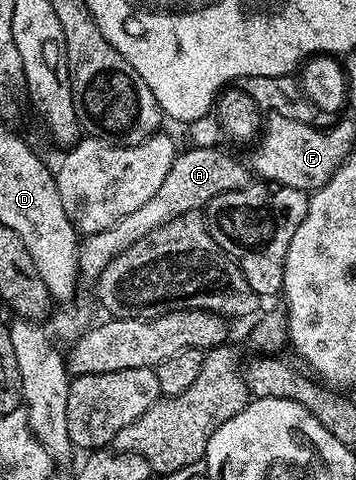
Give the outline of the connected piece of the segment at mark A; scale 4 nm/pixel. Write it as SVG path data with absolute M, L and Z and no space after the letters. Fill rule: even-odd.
M191 146L190 151L175 154L172 169L168 169L168 177L164 177L164 185L136 209L136 213L128 213L116 225L112 225L106 231L101 231L95 235L85 236L81 240L78 248L78 270L83 280L97 280L100 273L124 249L136 245L136 241L145 239L148 233L152 233L165 223L178 219L186 215L189 211L198 211L205 208L207 203L212 201L212 197L220 197L220 193L229 191L239 191L251 186L252 171L238 159L233 159L230 155L218 151L217 146L196 147Z

